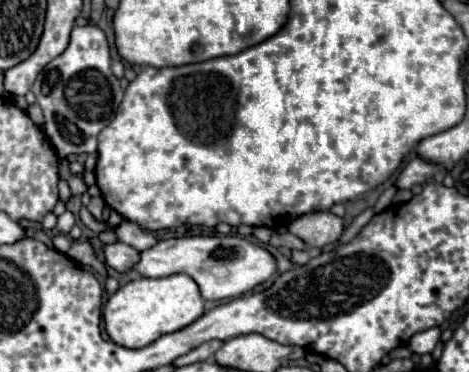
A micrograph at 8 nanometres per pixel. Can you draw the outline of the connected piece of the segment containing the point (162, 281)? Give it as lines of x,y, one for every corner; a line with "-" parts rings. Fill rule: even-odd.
187,274
165,278
137,278
121,286
105,304
103,320
109,338
125,348
143,348
163,334
193,324
205,312
205,300
197,282

